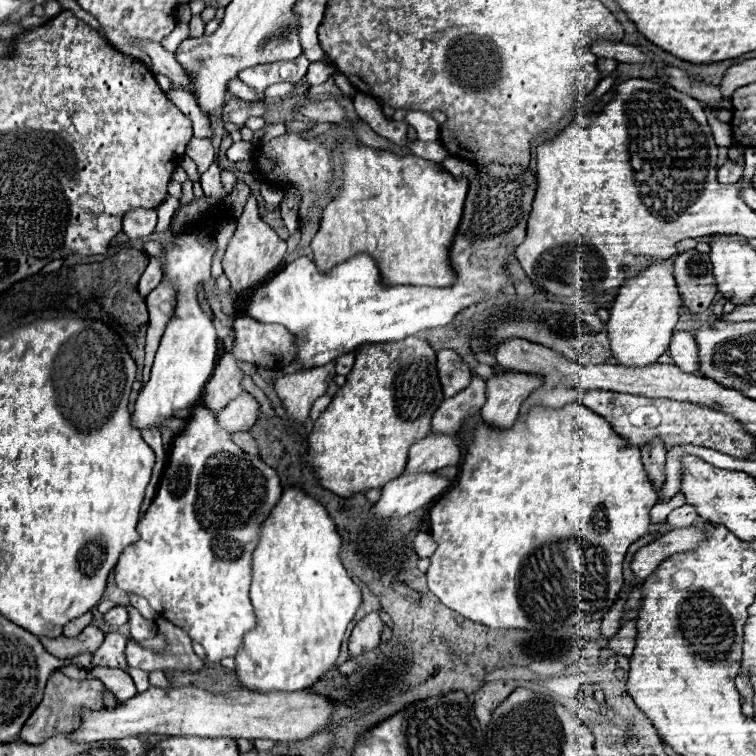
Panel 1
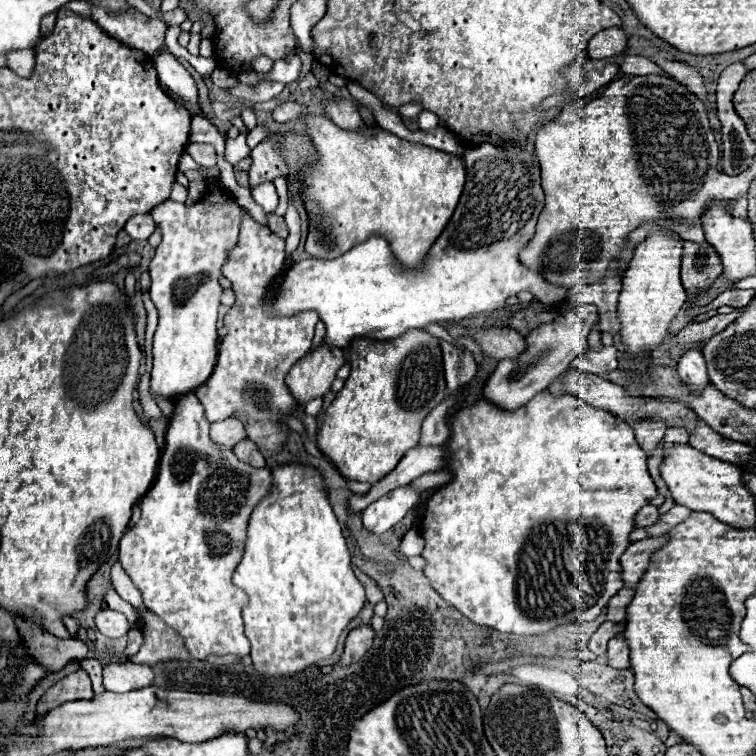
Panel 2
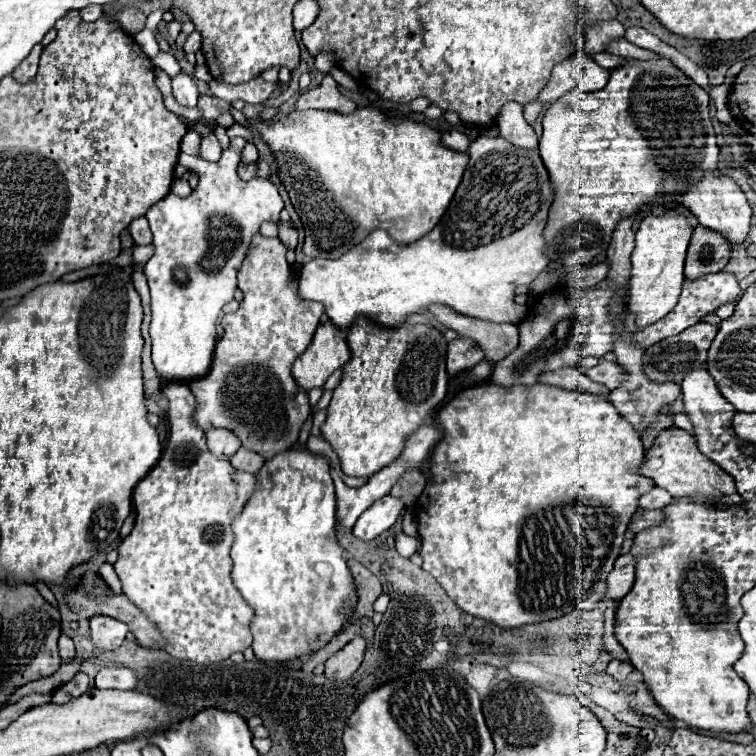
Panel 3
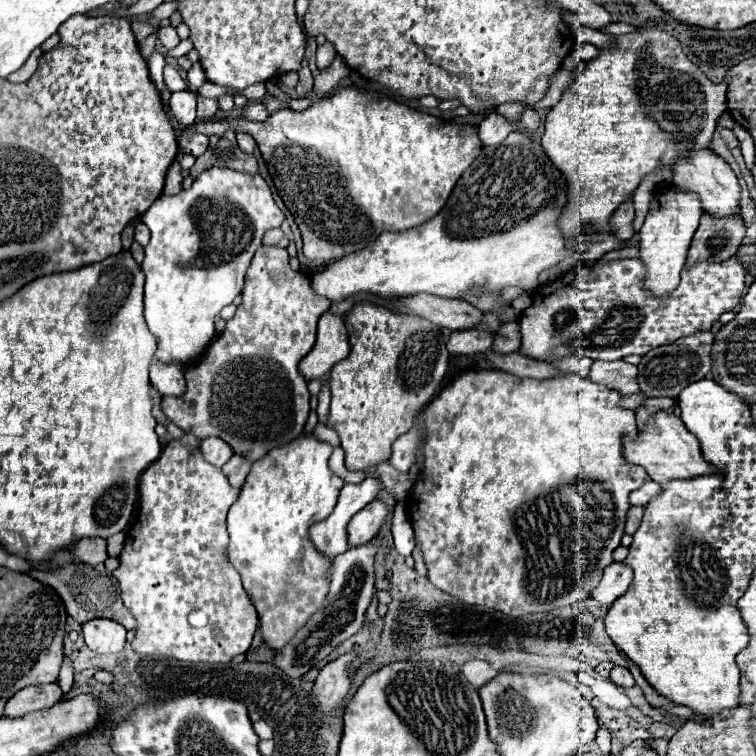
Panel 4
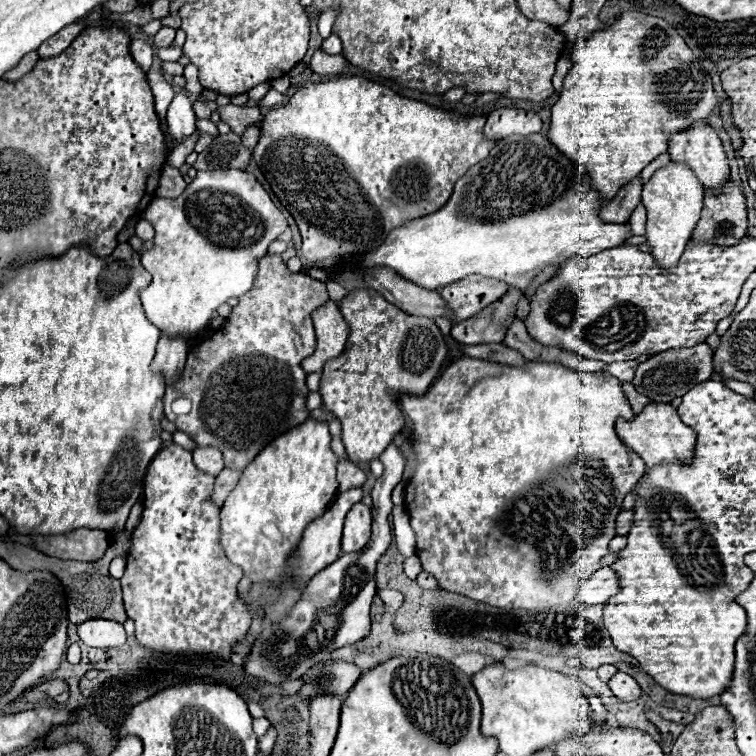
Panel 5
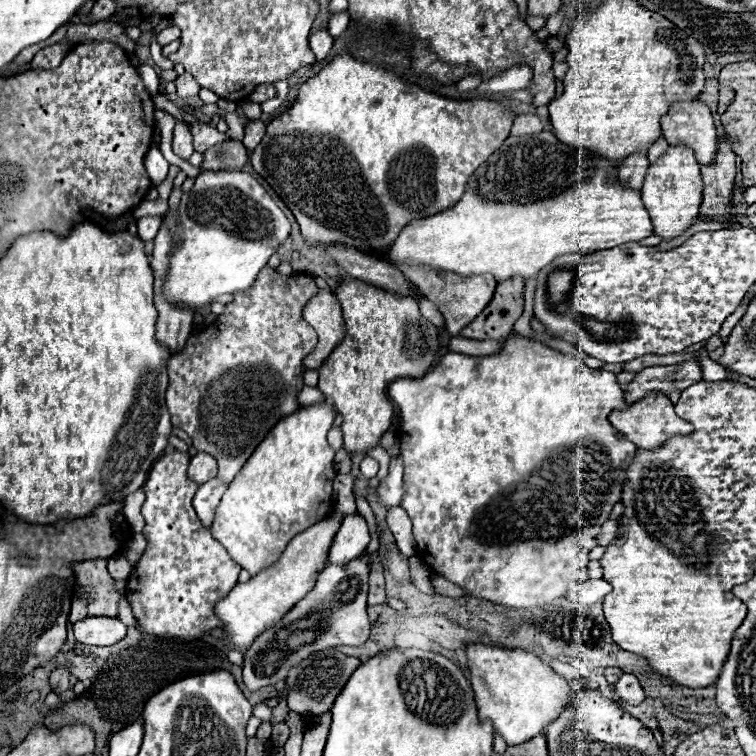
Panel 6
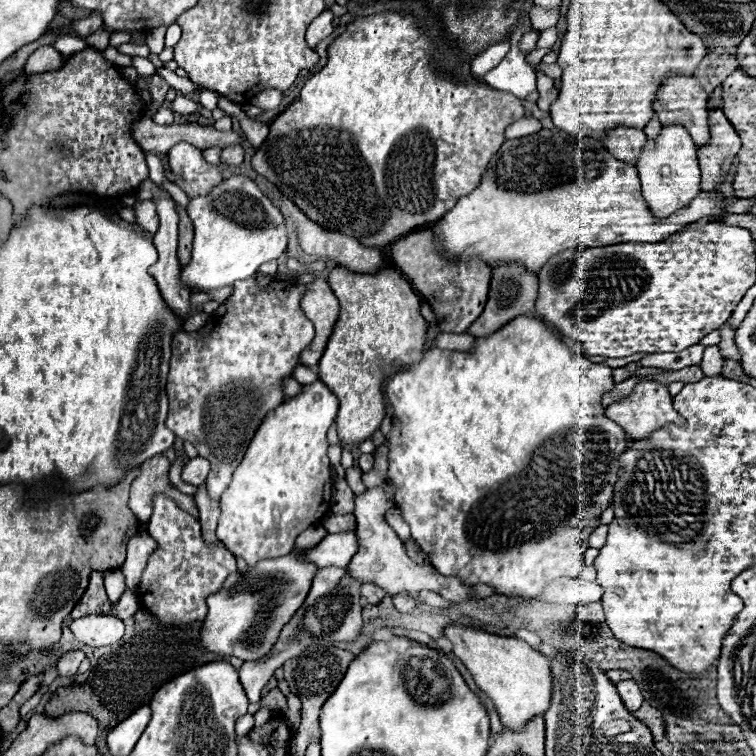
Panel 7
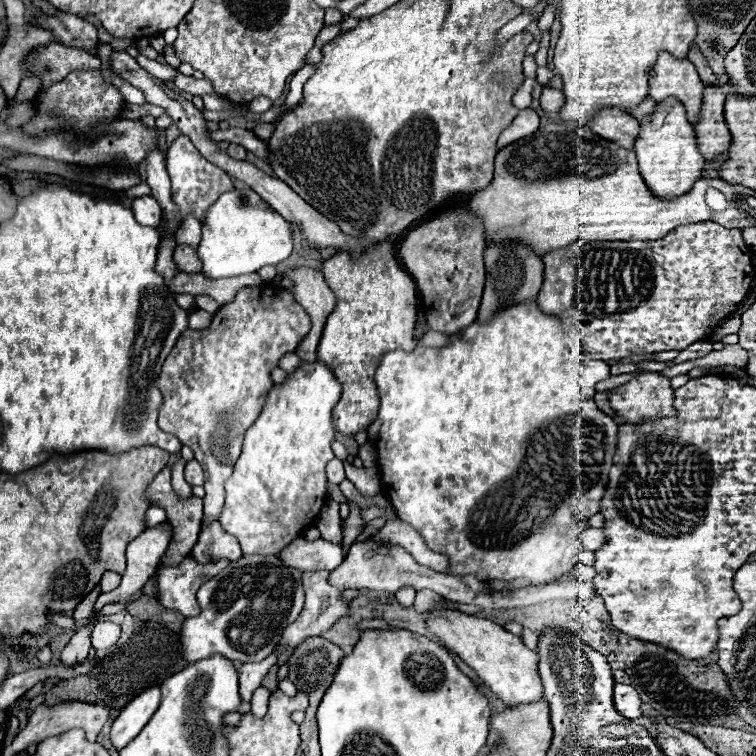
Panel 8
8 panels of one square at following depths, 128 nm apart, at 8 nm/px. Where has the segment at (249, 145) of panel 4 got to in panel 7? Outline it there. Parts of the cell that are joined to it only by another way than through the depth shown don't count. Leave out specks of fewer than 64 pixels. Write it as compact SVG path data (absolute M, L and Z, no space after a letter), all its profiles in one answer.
M244 114L240 116L240 124L242 124L242 132L244 132L244 136L246 136L246 140L250 142L252 148L258 148L266 140L268 124L256 122L256 120L252 120L252 118L244 116Z

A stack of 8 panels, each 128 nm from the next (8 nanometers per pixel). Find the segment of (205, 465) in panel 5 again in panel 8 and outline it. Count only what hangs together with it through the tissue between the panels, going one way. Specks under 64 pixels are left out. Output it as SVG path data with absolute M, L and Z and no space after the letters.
M190 460L190 462L186 464L186 468L184 468L184 478L186 478L186 482L192 484L192 486L202 486L202 484L204 484L204 470L202 470L202 466L200 466L198 460Z

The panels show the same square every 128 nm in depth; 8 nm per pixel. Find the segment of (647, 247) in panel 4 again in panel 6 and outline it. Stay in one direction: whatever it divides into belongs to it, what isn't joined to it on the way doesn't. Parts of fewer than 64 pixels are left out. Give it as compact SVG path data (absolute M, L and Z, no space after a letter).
M668 146L668 152L656 164L650 164L640 192L642 202L650 212L654 234L660 236L662 242L672 242L680 238L698 218L702 204L700 164L696 162L694 152L686 146Z

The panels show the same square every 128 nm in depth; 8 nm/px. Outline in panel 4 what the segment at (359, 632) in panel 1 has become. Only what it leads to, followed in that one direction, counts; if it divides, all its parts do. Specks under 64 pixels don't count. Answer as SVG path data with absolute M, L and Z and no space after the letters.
M352 652L342 654L320 670L312 692L318 700L318 704L326 712L334 712L338 708L338 704L342 702L342 698L346 696L346 692L350 690L350 682L352 682L350 666L352 666L354 658L356 658L356 654L352 654Z

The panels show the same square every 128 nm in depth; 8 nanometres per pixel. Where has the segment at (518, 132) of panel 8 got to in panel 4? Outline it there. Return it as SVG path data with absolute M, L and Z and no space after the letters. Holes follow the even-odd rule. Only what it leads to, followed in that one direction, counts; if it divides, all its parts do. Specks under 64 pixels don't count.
M526 110L526 112L522 112L522 126L524 126L526 130L534 132L534 130L538 128L538 124L540 124L540 118L538 118L538 114L536 114L534 110ZM491 113L480 123L478 136L484 146L489 146L499 144L514 130L516 126L512 126L508 120L504 120L497 113Z

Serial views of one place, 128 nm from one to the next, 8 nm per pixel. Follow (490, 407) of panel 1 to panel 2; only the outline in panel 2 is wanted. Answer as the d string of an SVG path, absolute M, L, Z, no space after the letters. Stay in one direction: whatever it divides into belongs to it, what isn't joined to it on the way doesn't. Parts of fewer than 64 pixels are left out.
M580 304L578 310L572 312L562 312L556 322L552 324L542 324L538 328L534 328L528 336L528 350L524 352L524 356L520 356L518 360L502 360L494 374L488 378L486 386L484 386L484 398L498 406L500 410L506 412L514 412L520 406L524 406L528 400L532 400L538 392L546 390L548 384L560 376L562 372L566 372L572 364L572 360L582 354L586 350L586 336L592 330L592 324L598 320L598 312L594 306L590 304Z

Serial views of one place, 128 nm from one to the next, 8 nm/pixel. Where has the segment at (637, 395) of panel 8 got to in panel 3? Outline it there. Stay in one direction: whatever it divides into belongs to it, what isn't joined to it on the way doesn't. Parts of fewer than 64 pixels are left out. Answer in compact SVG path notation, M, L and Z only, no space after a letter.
M666 428L660 432L660 436L654 440L652 450L646 452L646 460L640 468L640 474L652 478L656 486L668 490L672 498L688 498L698 500L700 504L712 504L712 506L744 506L742 496L736 492L734 478L724 472L716 462L706 458L698 446L696 440L686 430L670 430Z

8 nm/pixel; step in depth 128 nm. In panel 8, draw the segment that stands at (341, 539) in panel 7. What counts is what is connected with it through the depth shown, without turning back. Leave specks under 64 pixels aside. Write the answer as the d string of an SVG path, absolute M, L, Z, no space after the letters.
M304 538L294 540L280 552L280 560L286 566L306 570L334 570L344 562L344 548L342 544L334 544L328 540L314 540L306 542Z

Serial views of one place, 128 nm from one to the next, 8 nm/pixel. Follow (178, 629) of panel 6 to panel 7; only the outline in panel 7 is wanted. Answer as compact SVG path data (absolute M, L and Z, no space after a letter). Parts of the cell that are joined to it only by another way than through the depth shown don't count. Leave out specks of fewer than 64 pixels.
M156 494L152 508L148 532L158 546L150 554L148 566L142 572L136 590L138 602L146 612L152 614L156 622L164 626L188 626L192 622L204 622L208 612L206 598L216 594L224 580L236 572L236 558L220 544L206 544L202 540L198 520L178 508L172 498Z

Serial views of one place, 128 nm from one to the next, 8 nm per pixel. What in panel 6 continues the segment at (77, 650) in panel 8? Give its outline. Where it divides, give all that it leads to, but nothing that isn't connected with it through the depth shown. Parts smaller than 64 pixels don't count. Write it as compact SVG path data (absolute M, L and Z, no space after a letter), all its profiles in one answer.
M56 668L52 674L50 674L50 688L52 692L56 694L62 694L70 688L68 684L68 678L70 678L70 672L66 668Z

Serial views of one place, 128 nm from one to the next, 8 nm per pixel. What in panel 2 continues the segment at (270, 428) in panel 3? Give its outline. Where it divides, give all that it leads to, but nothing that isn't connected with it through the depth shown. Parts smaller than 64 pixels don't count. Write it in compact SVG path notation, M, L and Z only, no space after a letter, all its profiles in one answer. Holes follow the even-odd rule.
M244 212L238 242L228 250L228 258L222 266L222 274L232 282L232 290L236 294L236 304L224 316L228 336L222 338L218 348L218 362L210 380L206 380L194 392L202 402L210 422L230 416L240 418L264 456L280 452L280 444L284 444L288 438L288 428L282 424L282 416L298 410L298 404L284 384L284 378L290 368L310 350L314 326L318 322L316 312L302 312L292 318L272 316L272 290L268 288L280 276L284 260L284 240L270 232L268 226L258 224L248 212ZM262 424L280 424L282 428L266 430Z

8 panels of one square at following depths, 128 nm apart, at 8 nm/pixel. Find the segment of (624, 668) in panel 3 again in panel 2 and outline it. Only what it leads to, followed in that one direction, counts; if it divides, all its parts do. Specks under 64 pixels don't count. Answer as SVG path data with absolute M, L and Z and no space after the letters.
M618 636L618 638L612 638L608 642L608 658L610 658L610 666L622 670L622 668L630 668L628 664L628 654L630 654L630 648L624 640L624 636Z

